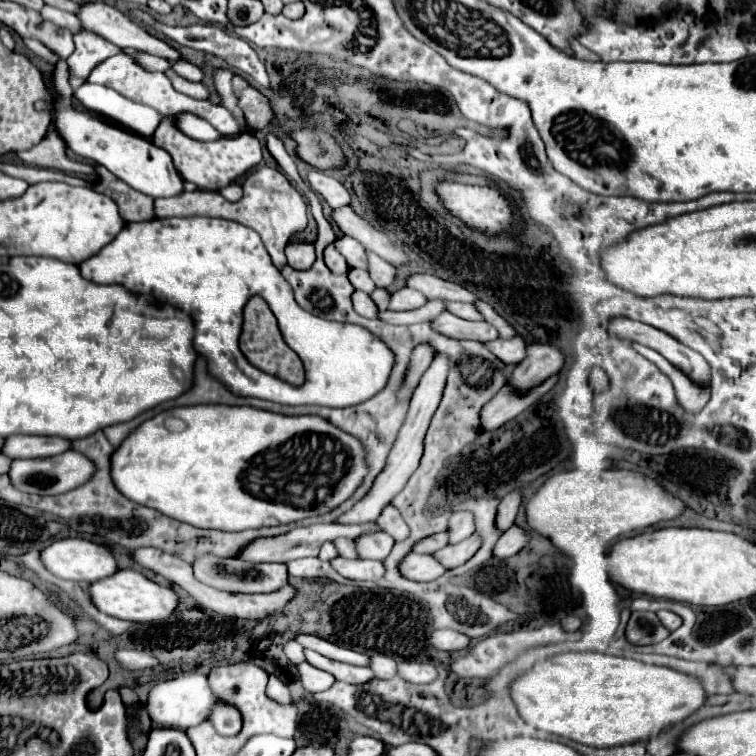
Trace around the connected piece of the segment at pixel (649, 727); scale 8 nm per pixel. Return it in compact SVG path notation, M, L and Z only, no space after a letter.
M566 652L538 662L512 682L512 698L524 722L574 742L610 748L646 742L668 730L706 702L700 678L630 658L600 652Z

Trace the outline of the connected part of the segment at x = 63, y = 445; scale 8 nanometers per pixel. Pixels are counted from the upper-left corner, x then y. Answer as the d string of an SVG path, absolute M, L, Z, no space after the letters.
M8 436L2 454L8 458L46 458L72 448L72 440L58 436Z

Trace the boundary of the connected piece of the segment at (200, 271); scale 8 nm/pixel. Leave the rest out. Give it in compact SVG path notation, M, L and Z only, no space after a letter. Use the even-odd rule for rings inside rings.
M164 218L126 224L114 242L106 244L78 268L84 278L96 284L122 284L132 292L148 294L158 302L168 302L190 312L196 322L196 352L208 358L210 374L238 396L252 396L290 406L318 404L346 408L376 396L386 386L394 366L394 352L368 328L324 320L300 308L290 284L270 262L258 234L230 220ZM254 294L262 294L268 306L272 306L286 344L304 362L306 380L302 386L290 386L288 382L250 366L240 352L238 338L242 332L242 310Z

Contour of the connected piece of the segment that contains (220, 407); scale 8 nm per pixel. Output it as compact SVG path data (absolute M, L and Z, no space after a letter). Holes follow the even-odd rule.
M198 404L160 412L140 424L138 430L116 448L112 458L114 484L132 502L150 506L198 528L224 532L290 524L310 516L328 514L356 492L366 474L368 464L364 444L352 434L330 426L330 422L320 416L284 416L250 406L224 404ZM166 418L180 418L186 422L186 428L170 432L164 424Z

